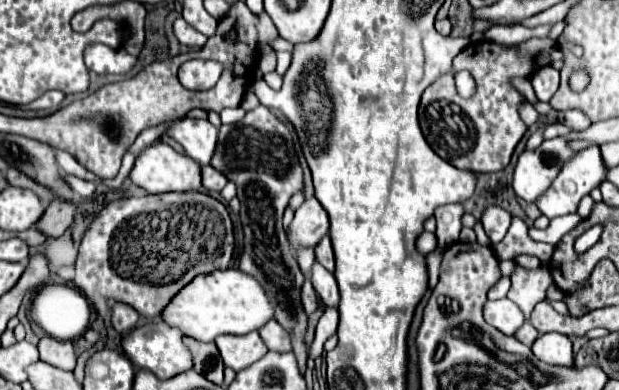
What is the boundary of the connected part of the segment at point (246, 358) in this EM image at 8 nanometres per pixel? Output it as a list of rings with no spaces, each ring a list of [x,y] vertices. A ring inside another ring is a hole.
[[[250,332],[244,336],[224,334],[224,336],[216,338],[216,346],[222,354],[224,366],[232,368],[234,372],[240,372],[240,370],[252,366],[268,352],[268,348],[264,346],[258,332]]]

